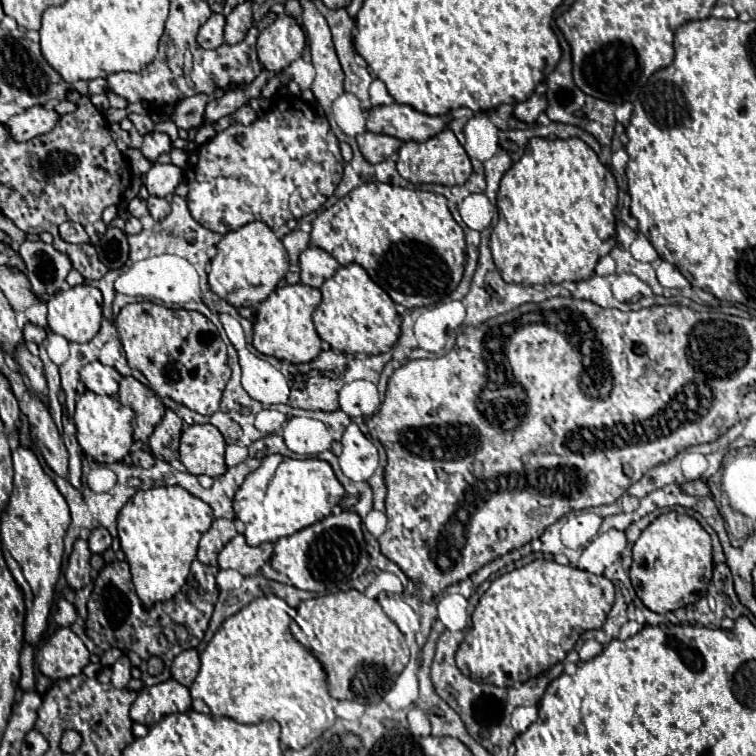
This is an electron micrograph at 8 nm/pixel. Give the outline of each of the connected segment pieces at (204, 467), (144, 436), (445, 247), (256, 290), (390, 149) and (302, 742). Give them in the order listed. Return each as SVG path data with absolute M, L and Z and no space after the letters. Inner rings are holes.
M189 425L183 429L179 459L193 475L221 477L225 465L225 439L215 425Z
M123 377L123 381L119 383L117 397L122 405L129 406L135 411L135 441L147 443L149 435L159 425L165 413L165 405L161 403L159 395L151 391L147 385L139 383L137 379Z
M363 183L333 207L325 209L313 221L311 243L331 253L341 265L357 263L387 295L407 307L429 307L447 299L463 277L465 265L465 233L447 209L443 195L420 189L403 189L389 183Z
M261 221L243 225L237 231L227 233L217 245L217 255L211 261L209 285L215 295L231 303L233 307L257 307L277 287L277 283L289 271L289 257L283 243Z
M365 131L357 137L357 145L369 163L381 163L399 149L401 141L389 135L377 135L377 133Z
M269 595L251 601L239 613L229 617L201 653L201 669L191 685L191 697L197 713L225 715L237 723L259 723L273 719L281 725L281 743L289 749L303 749L335 723L333 707L337 705L337 699L331 699L327 673L319 659L291 635L291 617L285 609L287 603L283 599Z

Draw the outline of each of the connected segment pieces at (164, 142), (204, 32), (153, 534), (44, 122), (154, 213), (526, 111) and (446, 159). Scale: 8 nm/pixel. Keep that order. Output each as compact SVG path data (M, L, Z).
M147 133L145 139L143 139L143 145L141 145L141 153L149 159L149 161L157 161L159 155L163 153L169 153L171 149L171 139L165 135L165 133Z
M213 13L207 23L199 29L197 43L203 49L217 49L219 45L225 43L223 39L223 27L225 27L225 17L221 13Z
M153 487L135 493L117 519L121 549L131 565L133 585L145 605L171 599L185 583L201 535L211 527L211 507L183 487Z
M35 105L31 109L21 111L19 115L13 115L5 125L7 125L11 137L15 137L15 141L23 143L23 141L29 141L37 135L51 131L57 121L59 121L59 115L53 109L47 111L41 105Z
M149 197L147 205L149 205L149 213L155 221L161 221L163 217L167 217L167 213L171 213L171 205L161 197Z
M533 93L527 101L515 105L515 117L525 123L535 123L545 109L547 109L547 97L541 93Z
M443 129L441 133L437 133L435 137L423 141L423 143L417 143L417 141L403 143L403 147L399 149L397 171L403 179L407 179L415 185L439 183L439 185L447 185L447 187L463 185L469 179L469 175L473 173L471 161L451 129Z

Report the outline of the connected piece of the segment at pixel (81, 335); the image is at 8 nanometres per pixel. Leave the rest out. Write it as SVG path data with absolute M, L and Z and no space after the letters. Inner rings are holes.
M77 285L53 295L47 303L47 321L53 333L63 335L67 341L87 343L101 325L103 297L91 285Z

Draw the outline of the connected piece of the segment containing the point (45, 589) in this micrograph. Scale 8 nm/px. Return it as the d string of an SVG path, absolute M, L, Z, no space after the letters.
M17 447L13 453L13 493L7 503L7 509L1 513L1 543L5 563L23 593L25 599L25 643L37 647L43 631L47 629L47 617L53 603L53 591L61 573L61 557L63 557L63 537L71 523L69 507L51 481L51 477L43 471L37 455L31 449Z

